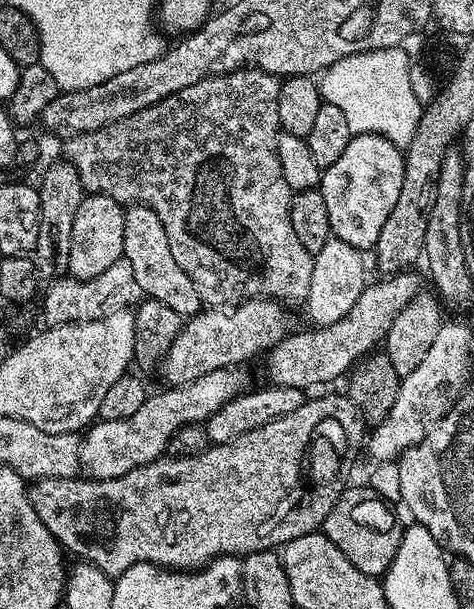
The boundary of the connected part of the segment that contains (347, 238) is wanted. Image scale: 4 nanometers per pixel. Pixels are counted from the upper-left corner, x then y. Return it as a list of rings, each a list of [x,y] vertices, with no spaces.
[[[353,135],[342,152],[342,157],[334,161],[334,165],[323,168],[318,190],[322,193],[322,201],[326,201],[326,213],[330,216],[330,229],[333,236],[350,246],[359,249],[375,248],[378,233],[382,233],[382,225],[386,225],[386,217],[394,210],[398,201],[398,192],[402,190],[404,176],[404,151],[394,146],[384,135]]]

